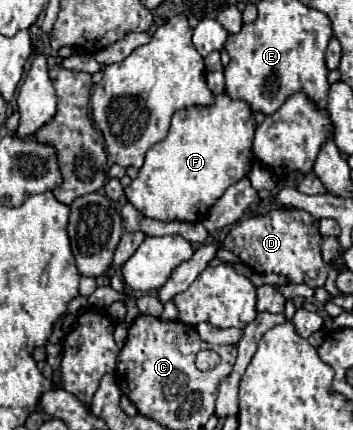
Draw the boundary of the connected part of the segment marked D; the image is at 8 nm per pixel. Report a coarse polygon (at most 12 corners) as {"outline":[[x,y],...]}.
{"outline":[[273,209],[235,223],[223,247],[255,273],[323,287],[317,219]]}

